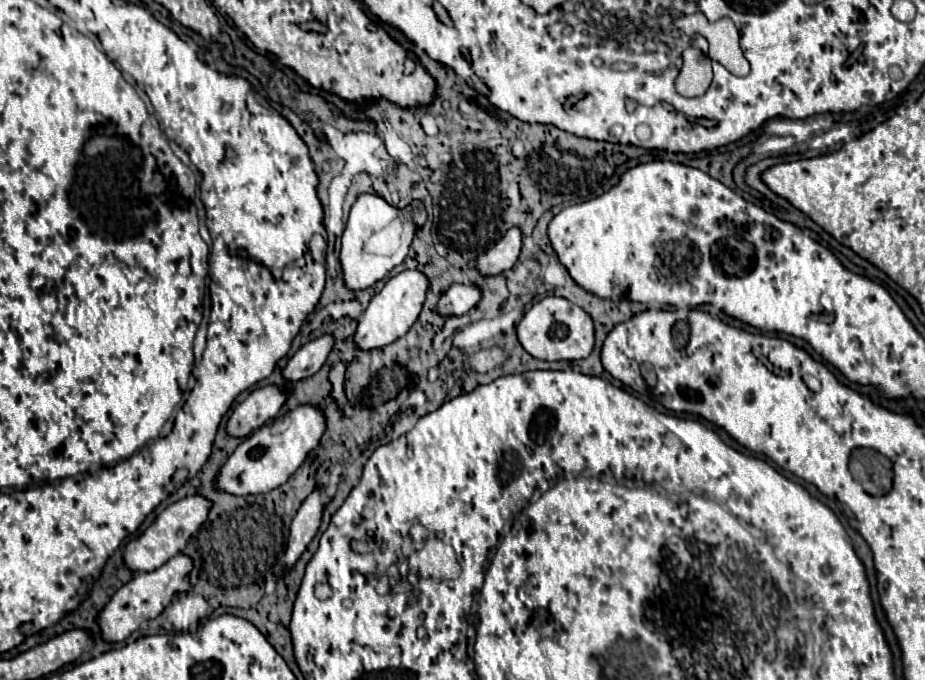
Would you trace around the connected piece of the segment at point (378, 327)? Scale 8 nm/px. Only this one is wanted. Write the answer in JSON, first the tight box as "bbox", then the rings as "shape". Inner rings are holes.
{"bbox":[353,271,429,351],"shape":[[[403,271],[391,277],[385,283],[385,287],[369,301],[367,309],[359,317],[359,323],[353,335],[355,345],[361,351],[371,351],[371,349],[381,349],[385,345],[391,345],[395,339],[403,337],[421,313],[427,287],[429,287],[429,281],[421,271]]]}

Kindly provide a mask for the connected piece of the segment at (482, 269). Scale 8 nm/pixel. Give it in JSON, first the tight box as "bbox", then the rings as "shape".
{"bbox":[475,227,521,277],"shape":[[[513,227],[489,251],[481,253],[475,259],[475,269],[483,277],[499,275],[515,265],[519,251],[521,251],[521,231]]]}

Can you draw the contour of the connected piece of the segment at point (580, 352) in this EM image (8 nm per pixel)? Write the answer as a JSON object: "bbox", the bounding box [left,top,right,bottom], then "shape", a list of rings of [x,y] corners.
{"bbox":[517,295,595,361],"shape":[[[547,295],[537,301],[517,325],[517,337],[523,349],[535,359],[543,361],[577,361],[589,357],[595,343],[595,329],[591,317],[579,307],[571,305],[567,299]]]}

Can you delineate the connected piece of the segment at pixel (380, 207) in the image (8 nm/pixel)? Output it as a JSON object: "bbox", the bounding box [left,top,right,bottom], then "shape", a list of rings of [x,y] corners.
{"bbox":[339,195,427,291],"shape":[[[359,195],[355,205],[351,207],[345,231],[341,235],[341,255],[339,255],[345,287],[349,287],[351,291],[361,291],[375,285],[393,267],[401,265],[409,253],[415,229],[421,227],[427,219],[425,207],[415,203],[413,207],[409,207],[409,219],[403,221],[401,233],[395,235],[395,215],[397,211],[377,195]]]}

